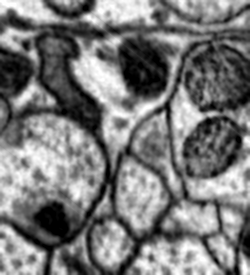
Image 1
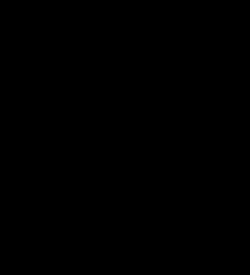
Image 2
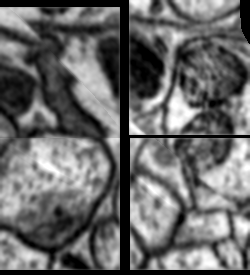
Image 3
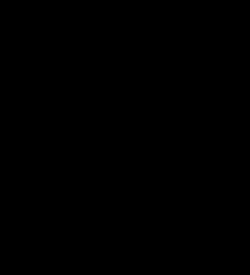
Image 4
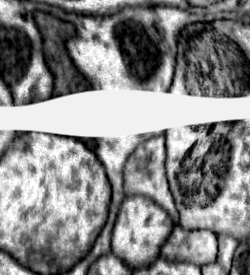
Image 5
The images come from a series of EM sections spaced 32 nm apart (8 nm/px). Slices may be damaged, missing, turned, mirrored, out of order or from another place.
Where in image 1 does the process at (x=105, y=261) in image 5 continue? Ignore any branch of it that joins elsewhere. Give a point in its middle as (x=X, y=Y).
(x=112, y=245)

